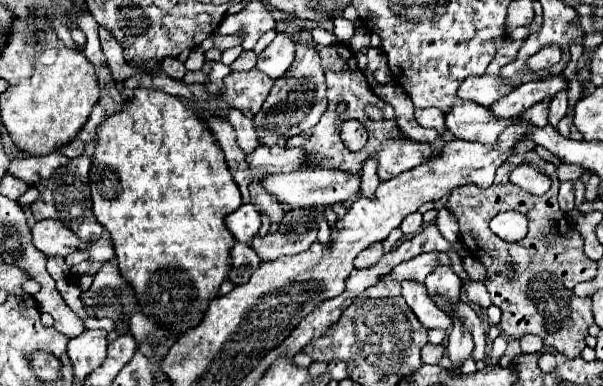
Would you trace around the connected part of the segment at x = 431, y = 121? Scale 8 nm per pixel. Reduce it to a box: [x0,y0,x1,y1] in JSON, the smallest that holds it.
[416,107,448,135]

